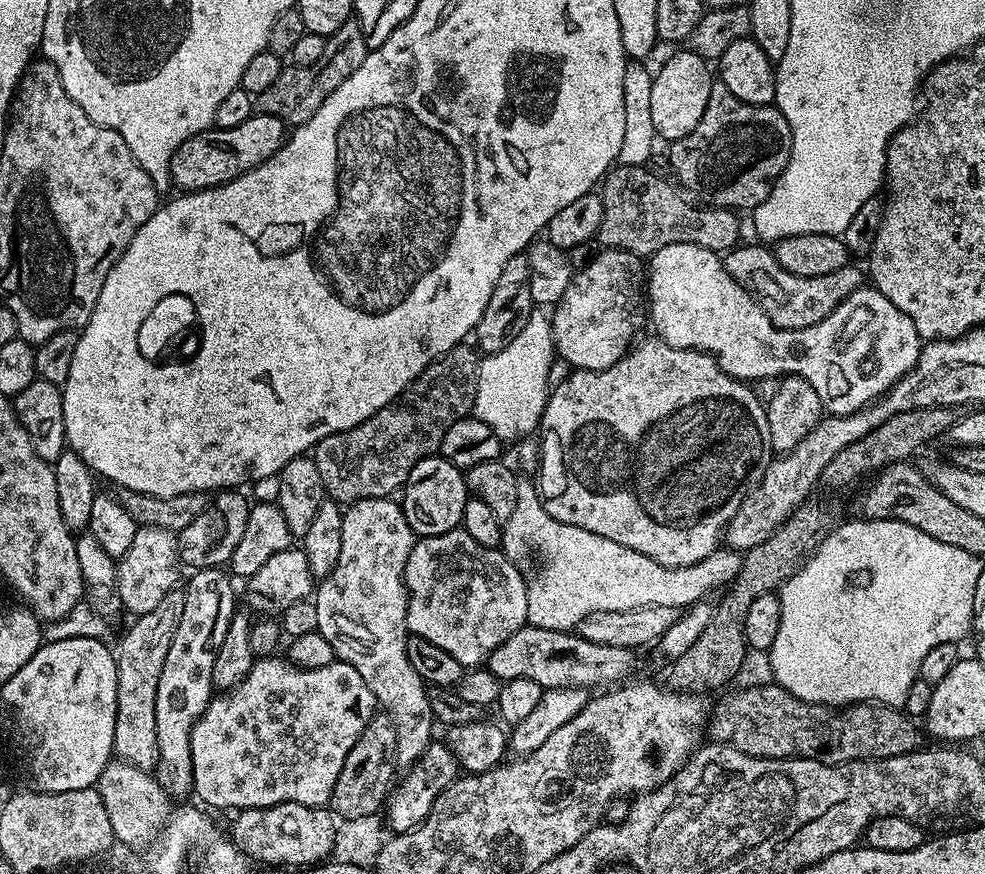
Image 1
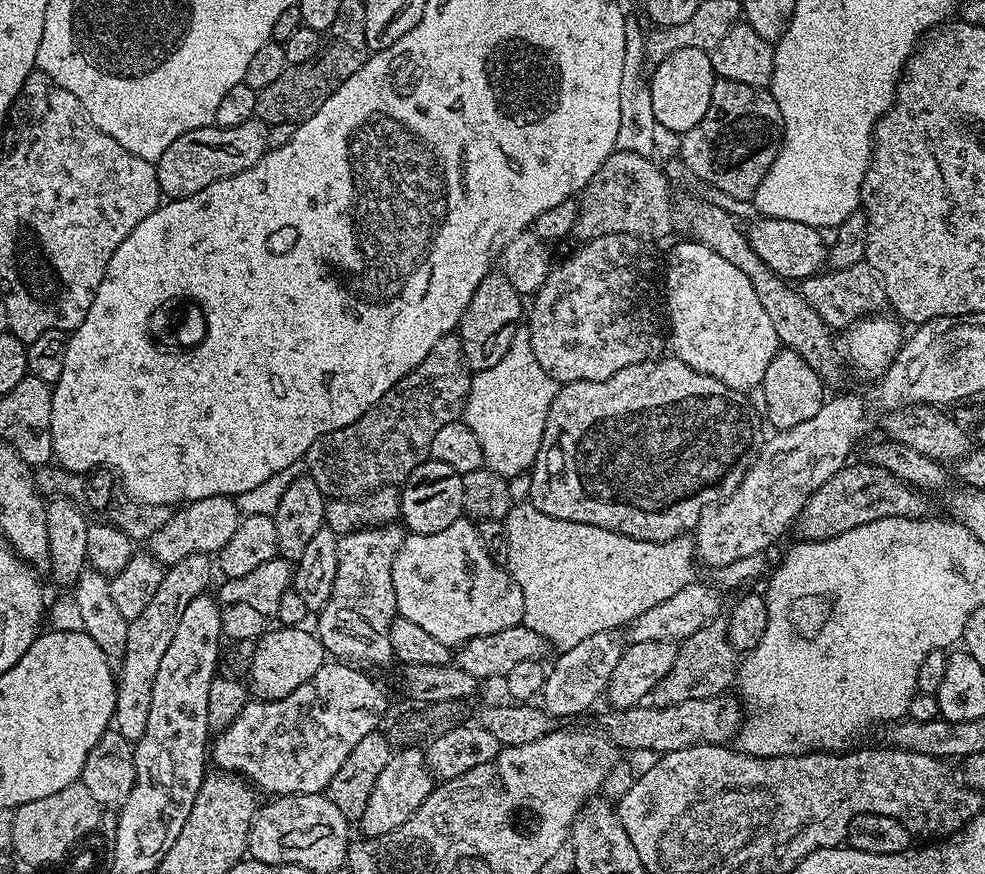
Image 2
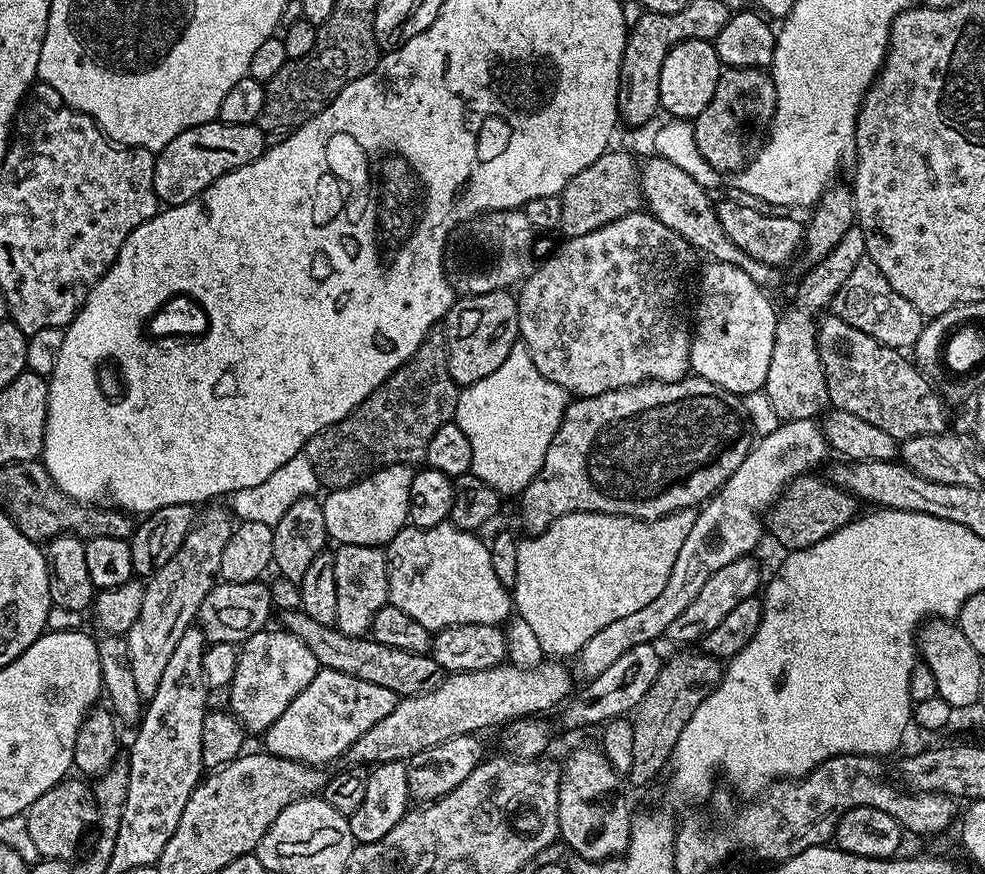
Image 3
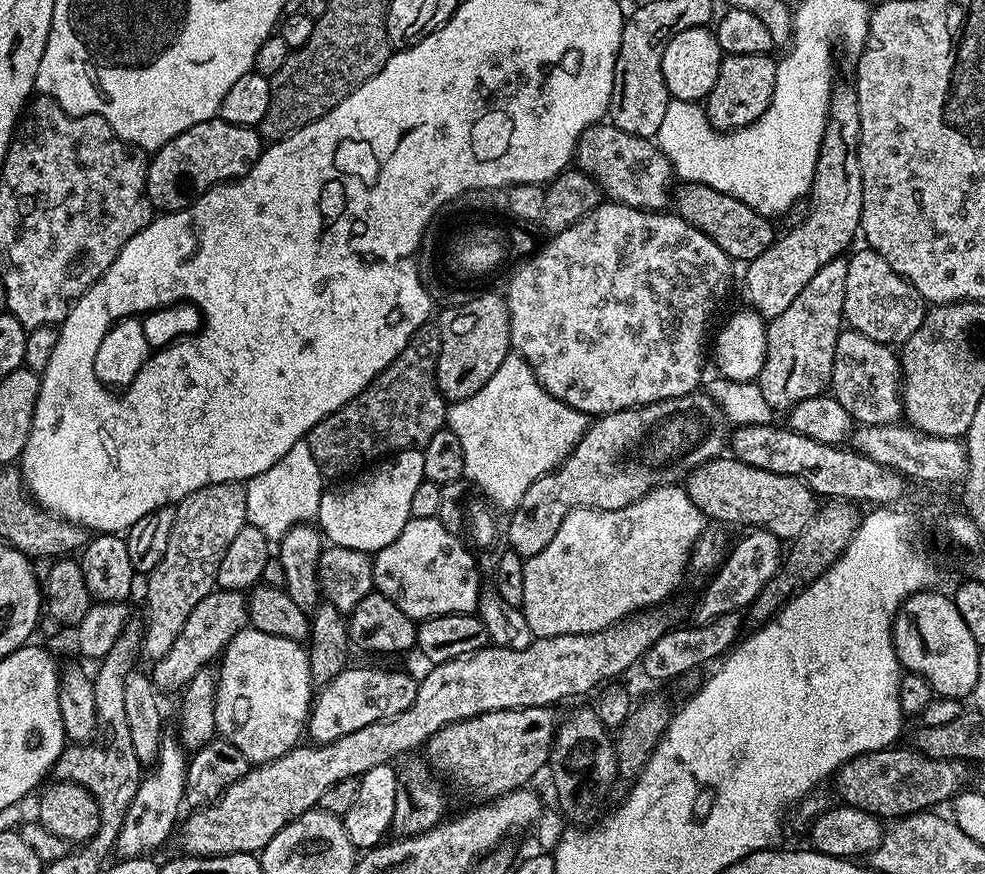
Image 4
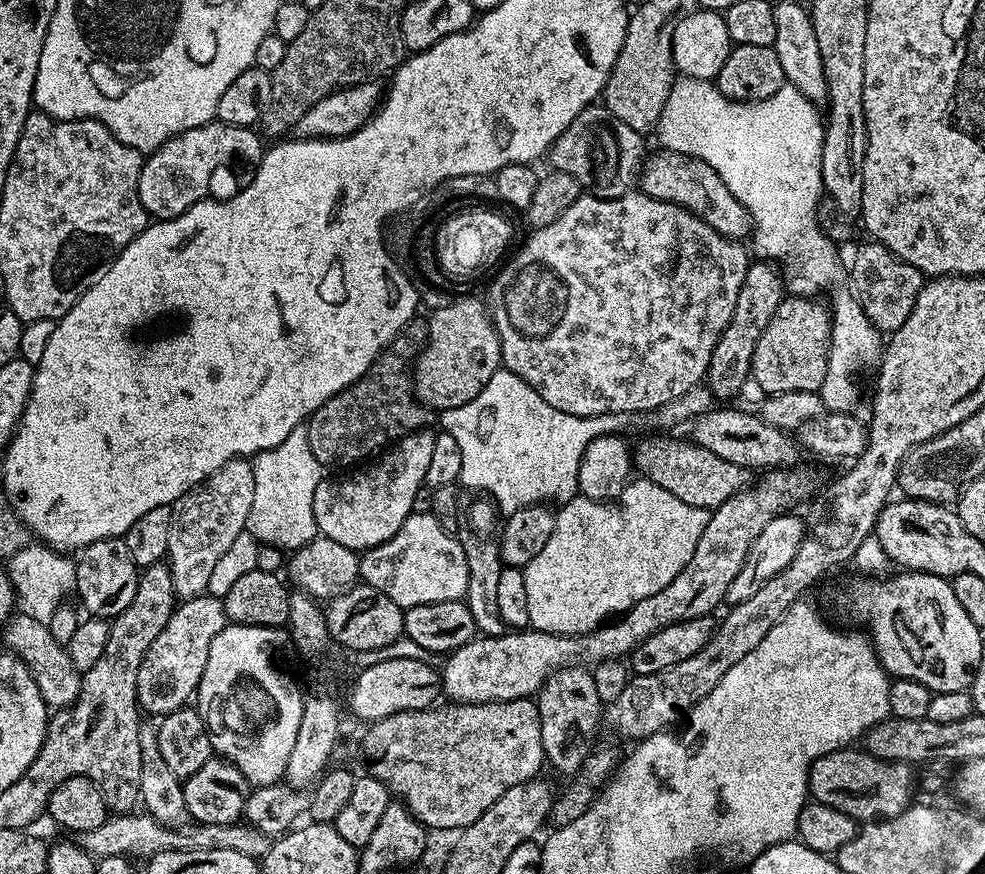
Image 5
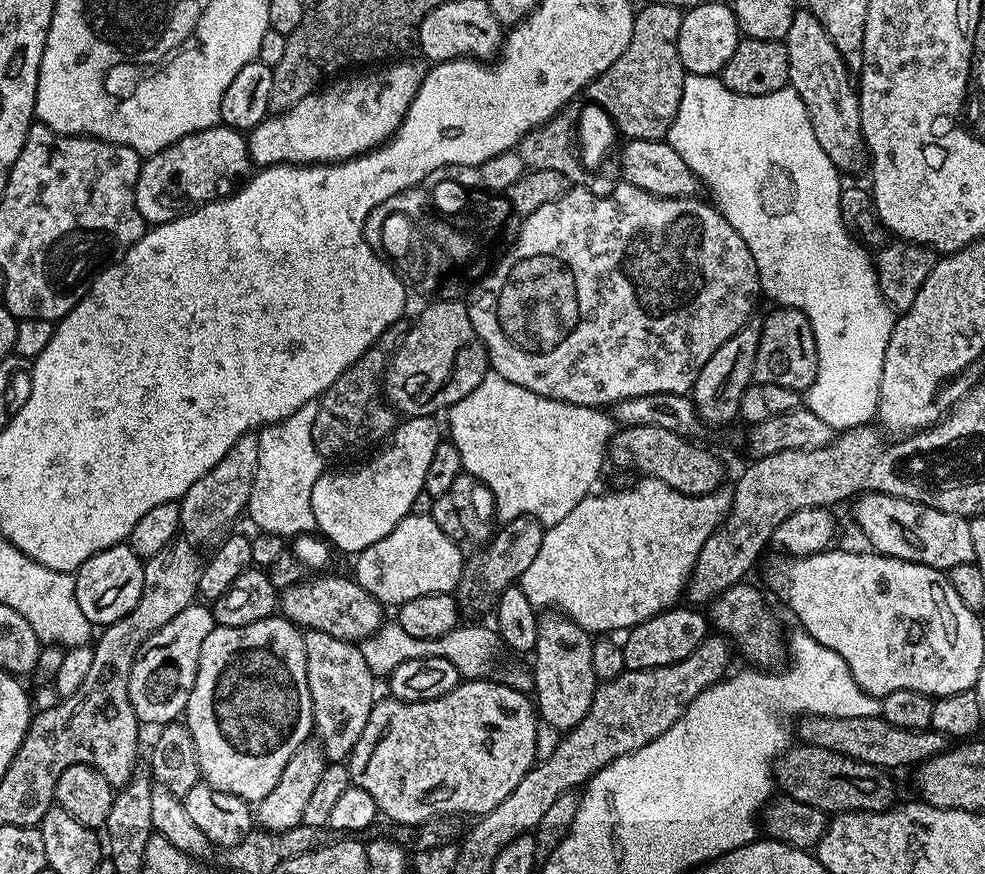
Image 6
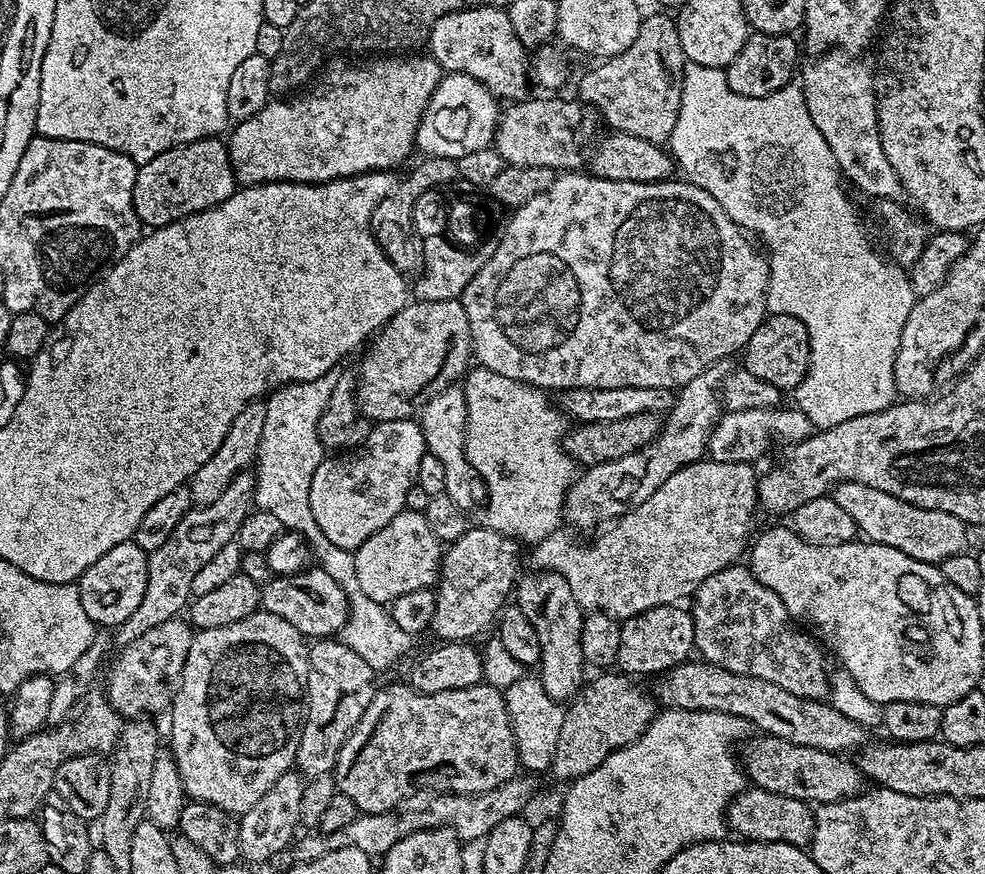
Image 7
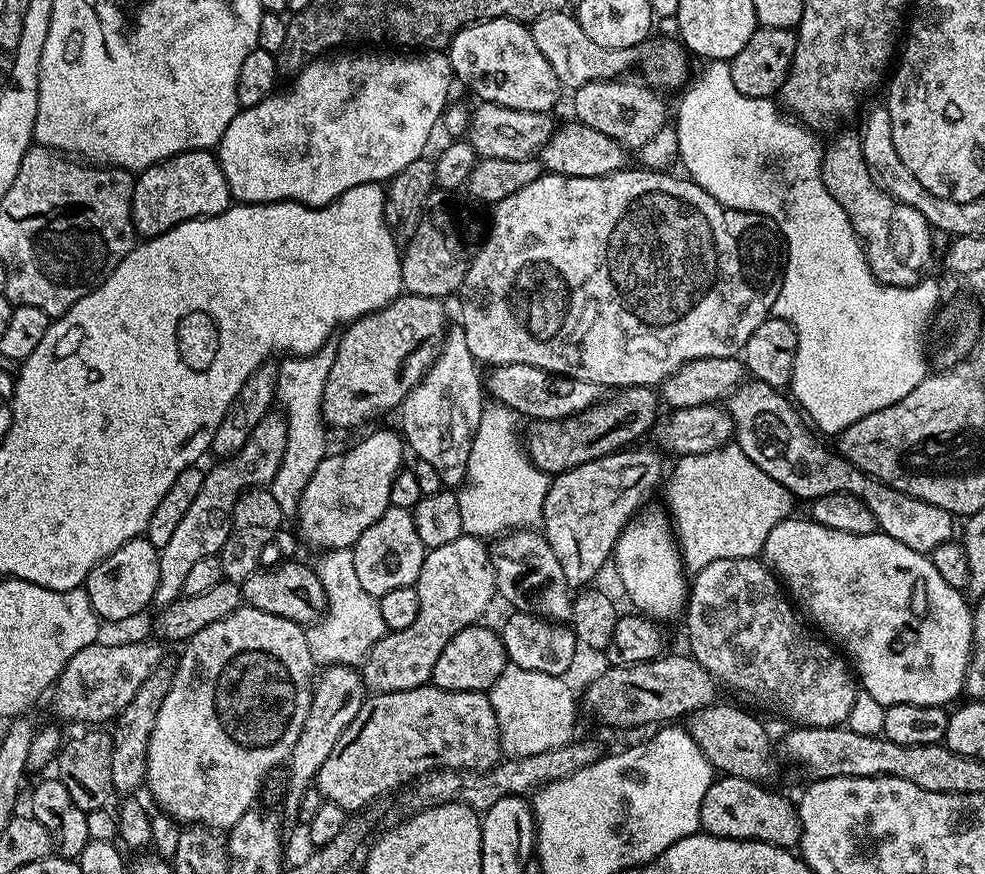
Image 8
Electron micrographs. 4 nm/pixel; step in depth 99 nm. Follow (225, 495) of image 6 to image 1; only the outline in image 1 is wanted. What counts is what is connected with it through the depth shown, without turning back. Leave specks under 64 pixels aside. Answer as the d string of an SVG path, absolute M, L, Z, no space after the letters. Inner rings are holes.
M177 590L166 594L150 614L135 617L128 628L128 633L120 640L120 650L115 653L117 664L117 721L114 725L115 755L121 760L145 770L156 767L158 760L158 722L154 722L154 702L158 699L158 678L162 675L162 666L166 666L166 653L170 650L170 642L174 642L174 630L178 630L178 622L182 622L182 606L184 593Z

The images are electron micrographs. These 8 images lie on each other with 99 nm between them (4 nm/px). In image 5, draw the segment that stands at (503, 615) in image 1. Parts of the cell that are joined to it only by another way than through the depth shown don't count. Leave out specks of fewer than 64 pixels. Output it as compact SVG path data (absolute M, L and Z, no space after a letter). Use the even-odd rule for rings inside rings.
M413 512L389 540L360 556L360 580L374 590L382 590L390 602L403 609L430 602L463 600L468 581L466 554L459 539L446 531L431 512Z

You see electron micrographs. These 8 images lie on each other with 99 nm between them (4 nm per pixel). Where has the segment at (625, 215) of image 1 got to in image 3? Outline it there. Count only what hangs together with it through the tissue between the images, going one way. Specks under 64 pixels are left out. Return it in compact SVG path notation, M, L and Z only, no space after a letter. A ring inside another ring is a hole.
M603 152L597 160L590 162L590 166L586 166L586 170L582 170L582 174L574 174L574 178L566 182L559 197L562 206L559 231L565 232L563 235L568 238L590 234L590 230L598 230L626 214L639 212L642 197L637 161L632 161L628 152Z

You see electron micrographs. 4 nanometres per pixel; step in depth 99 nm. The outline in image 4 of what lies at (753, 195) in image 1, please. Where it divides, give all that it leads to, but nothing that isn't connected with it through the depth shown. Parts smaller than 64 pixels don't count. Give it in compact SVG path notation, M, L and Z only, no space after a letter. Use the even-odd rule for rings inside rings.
M767 52L762 54L734 54L725 55L718 66L718 79L714 81L714 90L710 90L706 97L706 111L708 121L715 124L717 129L731 130L744 128L753 124L770 106L774 98L776 85L775 59Z

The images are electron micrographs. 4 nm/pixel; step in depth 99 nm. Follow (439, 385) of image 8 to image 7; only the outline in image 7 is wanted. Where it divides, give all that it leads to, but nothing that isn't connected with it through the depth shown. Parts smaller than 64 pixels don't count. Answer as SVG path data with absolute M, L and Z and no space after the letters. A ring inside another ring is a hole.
M449 386L438 394L434 394L434 398L430 398L425 402L424 407L419 409L418 423L424 435L426 451L434 454L434 458L442 462L446 481L444 495L451 498L466 514L471 513L471 508L479 509L485 503L488 487L478 474L478 470L474 470L470 458L464 452L468 407L463 387Z

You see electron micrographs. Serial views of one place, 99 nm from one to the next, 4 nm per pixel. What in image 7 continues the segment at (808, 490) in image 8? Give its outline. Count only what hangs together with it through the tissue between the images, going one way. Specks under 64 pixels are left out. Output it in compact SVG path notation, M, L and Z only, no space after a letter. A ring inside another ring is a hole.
M842 482L836 485L834 495L838 506L854 518L857 533L865 541L882 546L894 546L902 554L939 566L943 560L965 551L969 529L954 514L942 510L926 510L905 500L886 494L886 490L874 490L874 486L862 486L862 482Z

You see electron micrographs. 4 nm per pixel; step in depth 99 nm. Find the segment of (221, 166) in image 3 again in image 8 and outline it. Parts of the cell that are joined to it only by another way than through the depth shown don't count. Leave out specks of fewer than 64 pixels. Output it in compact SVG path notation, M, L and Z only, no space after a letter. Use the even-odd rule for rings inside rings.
M211 151L180 152L152 164L146 171L135 177L132 185L132 225L141 237L151 238L178 226L187 220L199 220L201 216L217 216L230 206L228 183L220 169L219 159Z

